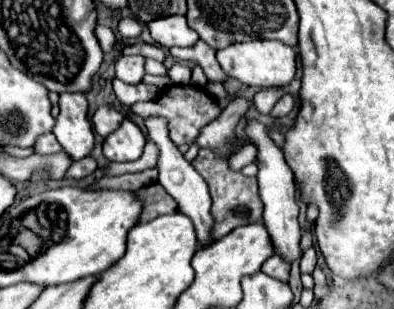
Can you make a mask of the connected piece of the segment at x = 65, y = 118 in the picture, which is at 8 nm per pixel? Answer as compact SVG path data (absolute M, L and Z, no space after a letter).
M80 92L60 94L60 114L56 118L54 136L72 160L82 160L94 146L94 130L88 120L88 102Z

